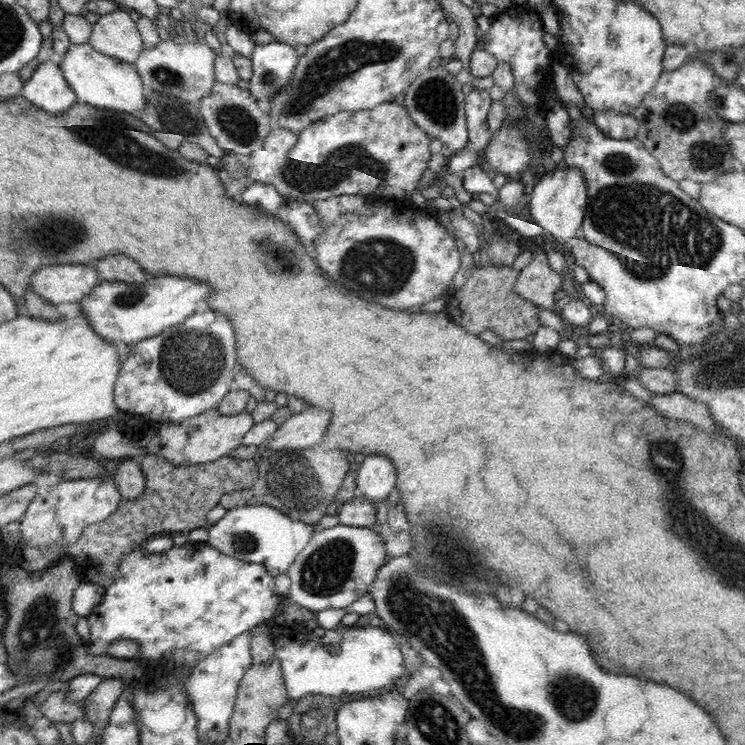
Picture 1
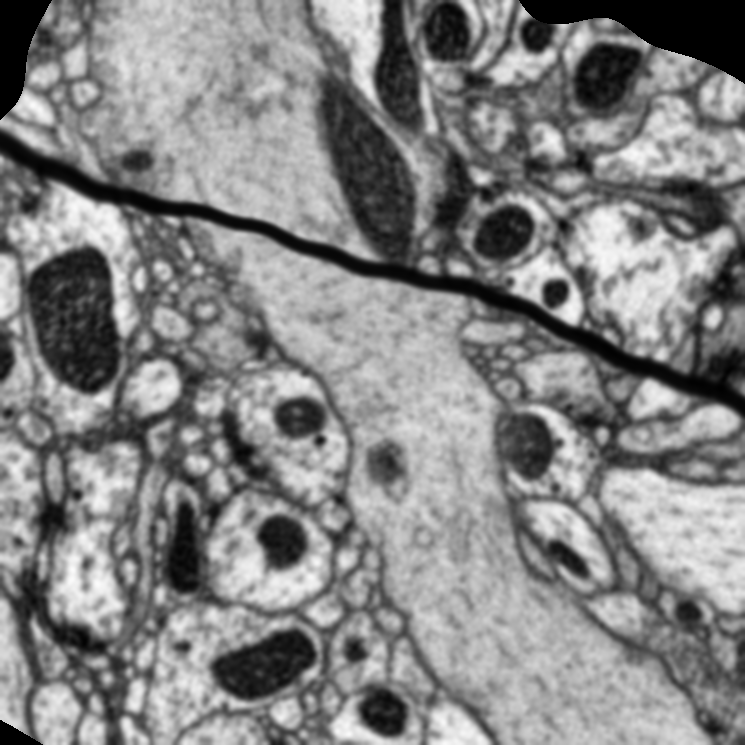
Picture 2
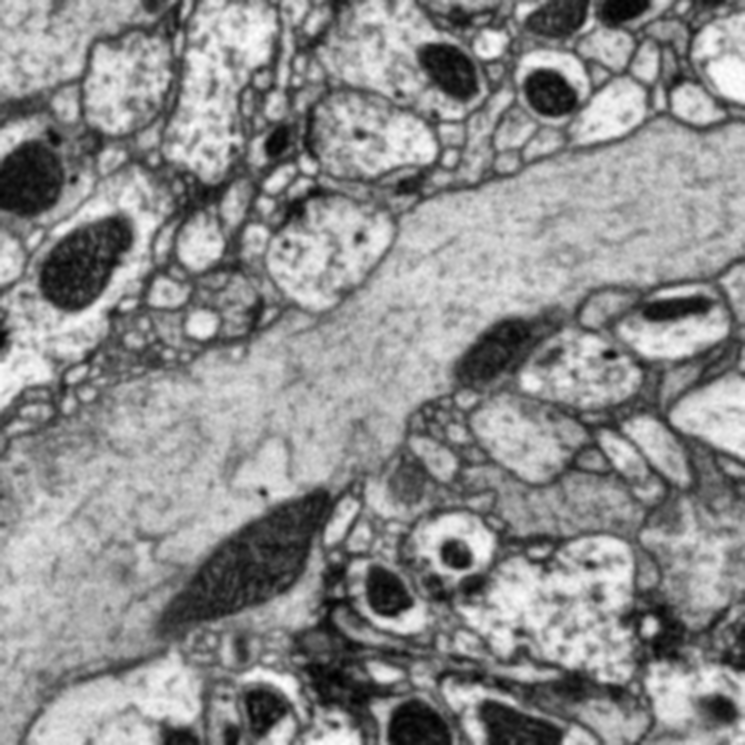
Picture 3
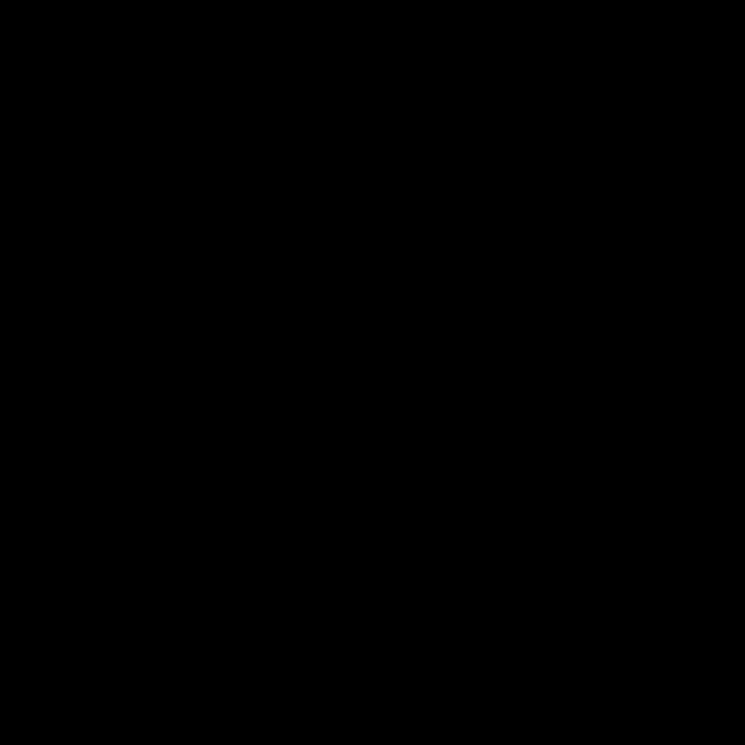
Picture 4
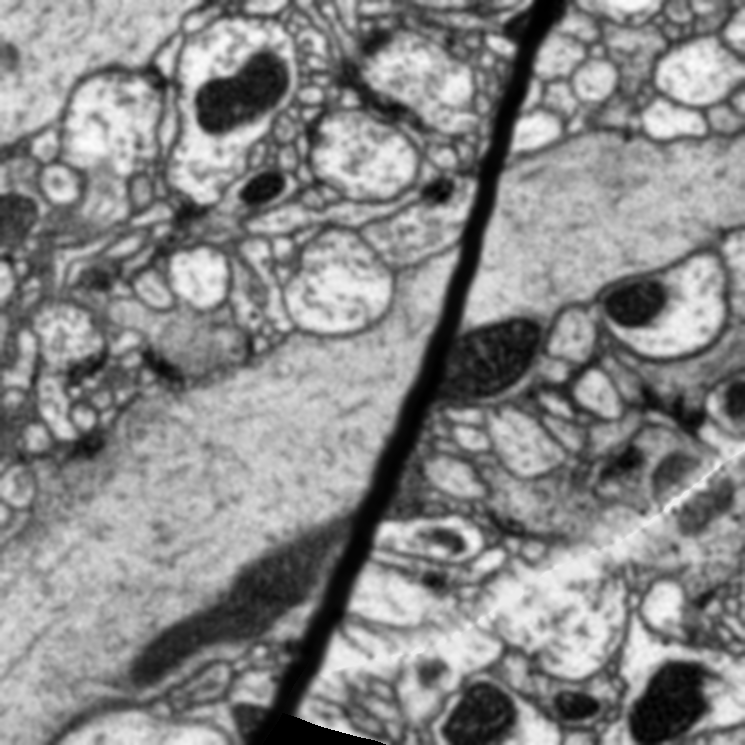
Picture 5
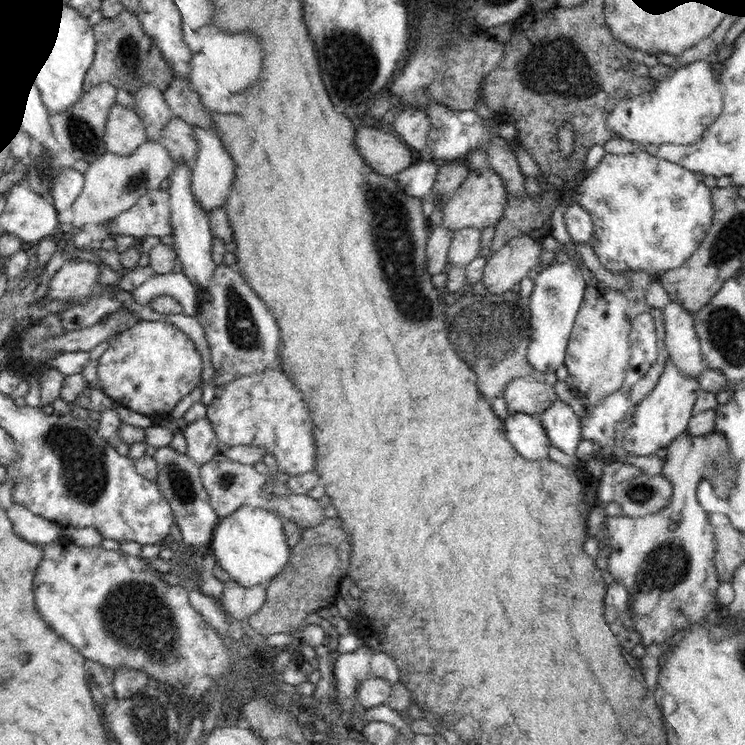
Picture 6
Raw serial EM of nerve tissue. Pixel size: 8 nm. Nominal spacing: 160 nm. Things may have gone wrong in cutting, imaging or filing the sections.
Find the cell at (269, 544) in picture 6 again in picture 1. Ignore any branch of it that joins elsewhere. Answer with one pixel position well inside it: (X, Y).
(558, 202)

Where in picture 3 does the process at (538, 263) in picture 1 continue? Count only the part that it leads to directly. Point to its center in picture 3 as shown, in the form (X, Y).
(163, 295)

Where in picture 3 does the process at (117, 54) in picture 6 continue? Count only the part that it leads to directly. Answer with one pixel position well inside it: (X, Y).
(676, 33)

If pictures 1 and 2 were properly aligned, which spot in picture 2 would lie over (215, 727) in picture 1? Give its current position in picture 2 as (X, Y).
(663, 114)

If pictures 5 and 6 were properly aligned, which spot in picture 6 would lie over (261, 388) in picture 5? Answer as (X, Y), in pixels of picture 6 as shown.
(358, 510)

